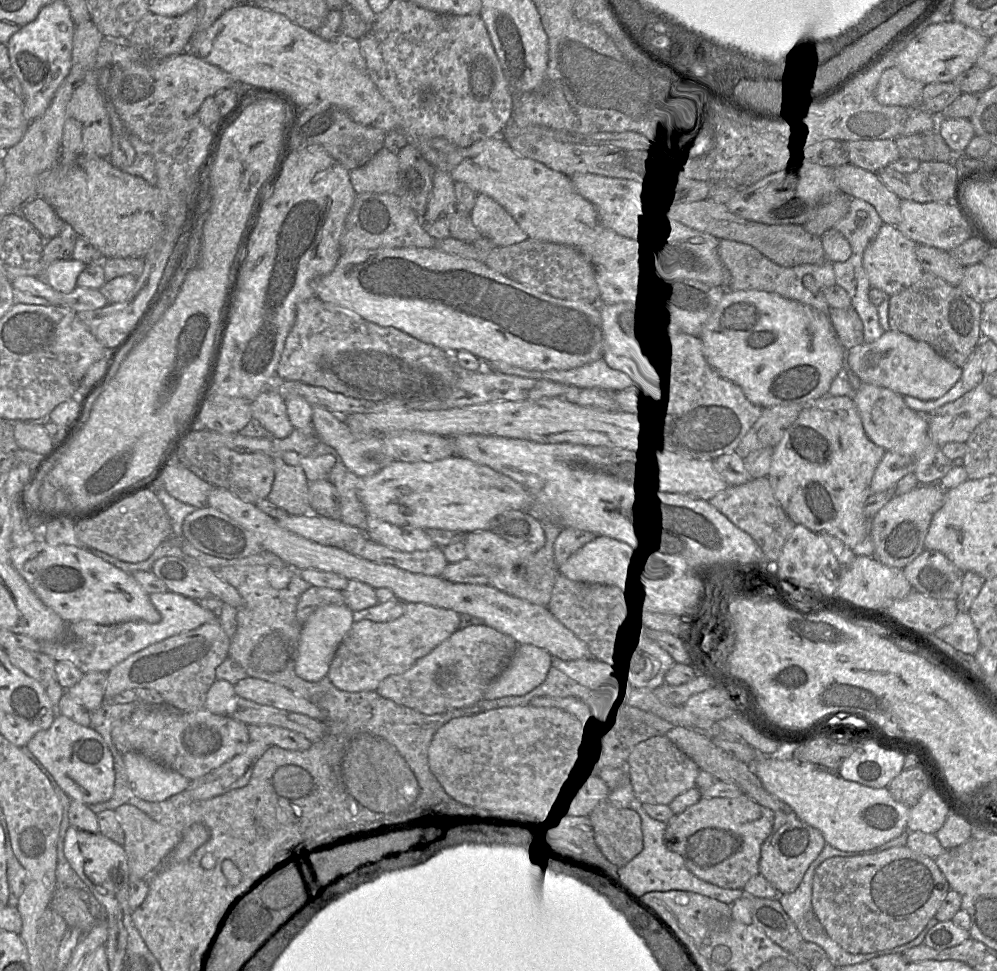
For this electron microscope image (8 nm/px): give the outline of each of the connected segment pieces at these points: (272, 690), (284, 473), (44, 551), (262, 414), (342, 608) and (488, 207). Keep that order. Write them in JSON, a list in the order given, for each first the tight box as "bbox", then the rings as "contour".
[{"bbox":[234,677,325,721],"contour":[[[247,677],[235,684],[234,690],[236,696],[245,700],[325,721],[324,712],[318,706],[278,684]]]},{"bbox":[267,456,310,516],"contour":[[[281,456],[274,458],[275,477],[267,499],[286,510],[290,516],[301,516],[310,513],[309,481],[301,466],[287,464]]]},{"bbox":[10,541,161,625],"contour":[[[34,541],[26,546],[12,546],[10,559],[40,600],[65,622],[91,621],[111,625],[125,621],[158,623],[161,620],[150,595],[131,573],[93,555],[86,548]]]},{"bbox":[250,389,294,439],"contour":[[[265,389],[250,405],[252,419],[258,420],[270,432],[271,438],[283,439],[294,431],[287,415],[286,400],[277,390]]]},{"bbox":[296,605,353,682],"contour":[[[323,605],[316,609],[302,627],[296,674],[309,682],[317,682],[326,677],[333,656],[353,622],[353,611],[346,605]]]},{"bbox":[469,194,528,246],"contour":[[[477,194],[469,214],[482,236],[497,246],[513,245],[528,238],[515,219],[497,201],[485,194]]]}]

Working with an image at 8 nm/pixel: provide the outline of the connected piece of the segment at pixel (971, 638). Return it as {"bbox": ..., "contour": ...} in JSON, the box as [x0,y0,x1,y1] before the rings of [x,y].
{"bbox":[934,611,980,655],"contour":[[[959,611],[952,623],[939,628],[934,634],[965,654],[974,655],[980,647],[978,631],[968,612]]]}

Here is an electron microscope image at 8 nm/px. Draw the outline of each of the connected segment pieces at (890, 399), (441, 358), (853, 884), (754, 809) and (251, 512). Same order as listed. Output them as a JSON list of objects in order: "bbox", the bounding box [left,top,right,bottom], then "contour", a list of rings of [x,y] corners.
[{"bbox":[842,367,953,484],"contour":[[[846,367],[842,373],[854,388],[852,399],[868,438],[886,451],[912,456],[915,459],[914,473],[919,484],[938,484],[953,467],[953,463],[943,454],[940,445],[933,442],[926,415],[908,407],[902,395],[885,387],[860,382],[855,375],[845,372]]]},{"bbox":[276,296,465,402],"contour":[[[313,296],[297,306],[295,322],[287,336],[276,379],[303,382],[348,397],[373,402],[408,402],[446,396],[453,388],[458,375],[465,372],[455,365],[452,358],[451,353],[424,343],[401,330],[379,326],[348,309]]]},{"bbox":[812,846,951,954],"contour":[[[905,846],[856,857],[831,857],[816,869],[812,909],[824,932],[853,954],[894,948],[915,939],[951,888],[934,859]]]},{"bbox":[664,793,774,889],"contour":[[[744,793],[735,798],[701,798],[667,822],[664,833],[666,847],[679,854],[686,867],[699,879],[725,889],[744,889],[745,884],[759,874],[761,846],[772,831],[774,813]]]},{"bbox":[207,486,591,661],"contour":[[[214,486],[211,489],[207,505],[221,511],[253,532],[260,540],[264,551],[276,554],[295,570],[318,569],[335,572],[348,580],[366,583],[374,589],[388,588],[394,593],[396,599],[405,603],[422,603],[451,609],[459,614],[469,614],[480,619],[484,625],[508,635],[518,645],[537,646],[546,650],[552,658],[571,661],[591,657],[588,655],[586,643],[565,627],[547,607],[509,595],[490,584],[454,583],[442,576],[412,573],[394,565],[380,564],[360,558],[343,548],[318,544],[281,527],[276,519],[261,511],[254,503],[245,502],[222,487]]]}]

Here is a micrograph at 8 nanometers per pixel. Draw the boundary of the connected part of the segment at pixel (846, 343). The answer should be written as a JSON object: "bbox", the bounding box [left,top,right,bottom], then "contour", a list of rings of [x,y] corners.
{"bbox":[830,307,864,351],"contour":[[[853,307],[830,309],[830,319],[839,342],[846,351],[864,343],[863,323]]]}

